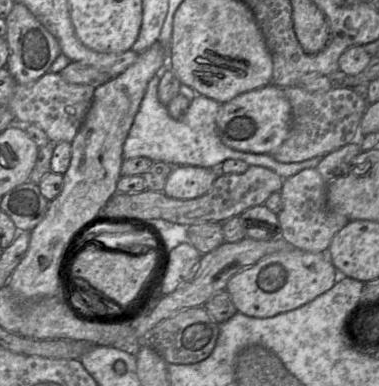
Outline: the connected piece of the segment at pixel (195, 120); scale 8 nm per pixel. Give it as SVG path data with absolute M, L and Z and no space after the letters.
M162 71L155 75L147 86L140 108L123 145L123 160L147 157L154 162L165 162L171 166L196 166L220 170L221 164L225 160L239 159L249 165L269 168L284 179L301 170L316 168L326 156L320 155L302 162L282 163L275 160L270 154L256 154L232 149L221 141L217 132L217 118L222 104L205 96L195 97L184 118L175 120L169 115L167 106L158 99L158 86L161 77Z

